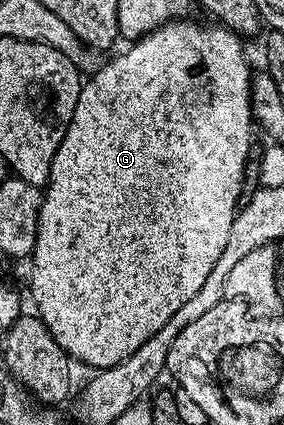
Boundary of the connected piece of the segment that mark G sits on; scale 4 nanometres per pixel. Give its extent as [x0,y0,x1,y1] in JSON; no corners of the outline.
[29,18,253,370]

